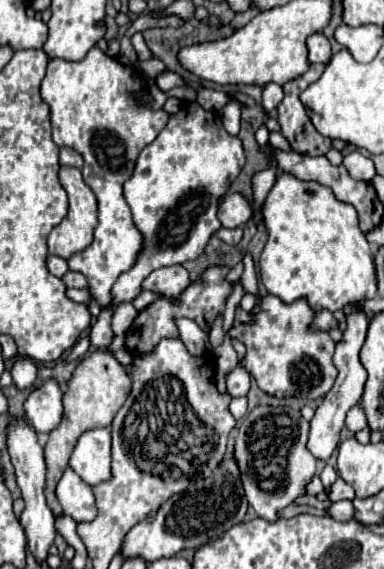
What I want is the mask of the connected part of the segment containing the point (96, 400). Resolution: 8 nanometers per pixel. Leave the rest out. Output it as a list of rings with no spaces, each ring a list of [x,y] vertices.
[[[94,351],[90,357],[82,359],[68,381],[68,389],[64,393],[64,417],[62,423],[48,435],[48,443],[44,447],[44,457],[46,457],[46,499],[50,509],[54,511],[56,517],[62,515],[62,507],[54,495],[56,483],[60,481],[60,475],[68,467],[68,459],[76,447],[78,437],[84,431],[96,429],[96,427],[108,427],[116,415],[116,411],[124,405],[124,399],[128,397],[132,387],[130,375],[126,369],[114,359],[112,353],[108,351]]]

